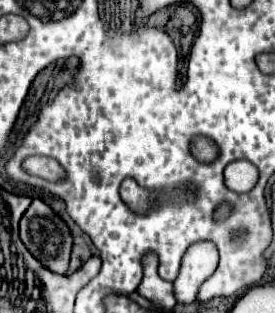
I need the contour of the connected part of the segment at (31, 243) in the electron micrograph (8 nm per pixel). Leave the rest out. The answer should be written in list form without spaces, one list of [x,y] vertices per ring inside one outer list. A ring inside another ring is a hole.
[[[39,197],[21,219],[21,241],[51,271],[67,273],[73,237],[65,221]]]

